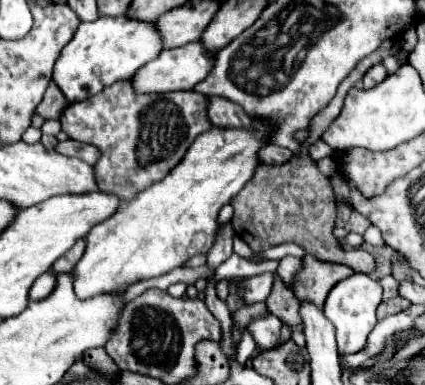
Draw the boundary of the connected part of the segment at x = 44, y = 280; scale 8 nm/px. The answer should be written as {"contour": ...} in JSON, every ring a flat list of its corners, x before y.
{"contour":[[43,273,39,275,39,279,33,283,33,293,29,295,29,301,41,301,47,295,51,295,53,287,57,285,57,277,51,273]]}

